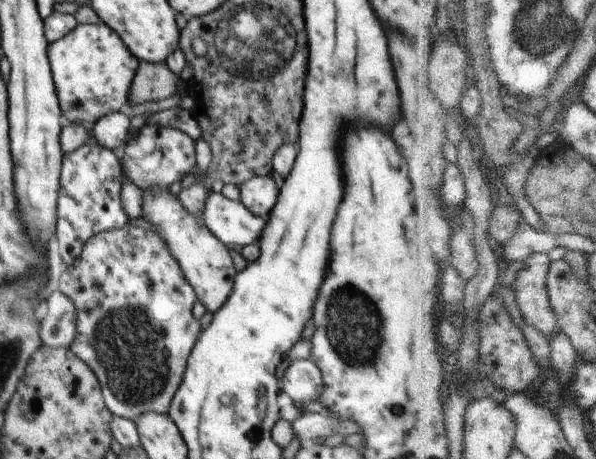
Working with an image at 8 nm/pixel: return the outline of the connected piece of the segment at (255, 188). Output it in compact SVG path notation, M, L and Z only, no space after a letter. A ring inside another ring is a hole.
M272 175L252 177L239 185L241 202L248 211L268 221L272 208L276 205L279 189Z

